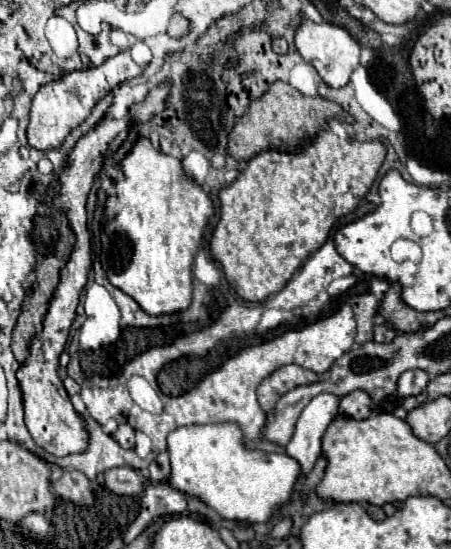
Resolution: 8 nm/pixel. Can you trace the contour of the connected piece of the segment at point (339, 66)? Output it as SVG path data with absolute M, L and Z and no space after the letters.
M304 18L296 30L296 50L318 70L322 80L332 88L346 86L350 82L350 72L360 64L360 44L344 28L330 22L318 24Z

